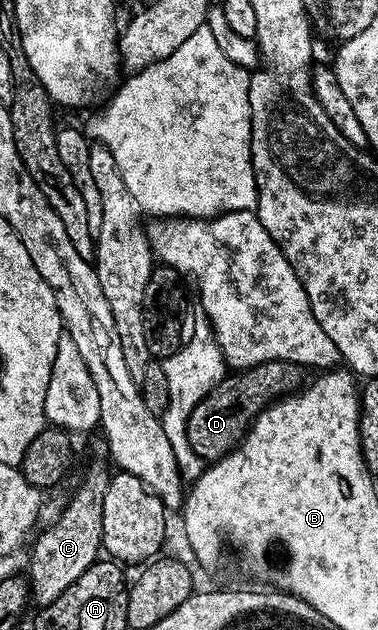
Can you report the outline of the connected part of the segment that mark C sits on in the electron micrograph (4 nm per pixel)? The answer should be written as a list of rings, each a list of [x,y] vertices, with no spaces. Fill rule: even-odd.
[[[95,462],[83,474],[79,487],[71,494],[71,499],[65,502],[55,522],[45,528],[35,547],[29,553],[29,594],[32,599],[39,601],[40,607],[47,606],[81,572],[85,572],[100,557],[103,550],[103,533],[101,532],[101,504],[105,500],[105,488],[109,488],[111,474],[101,463]]]

